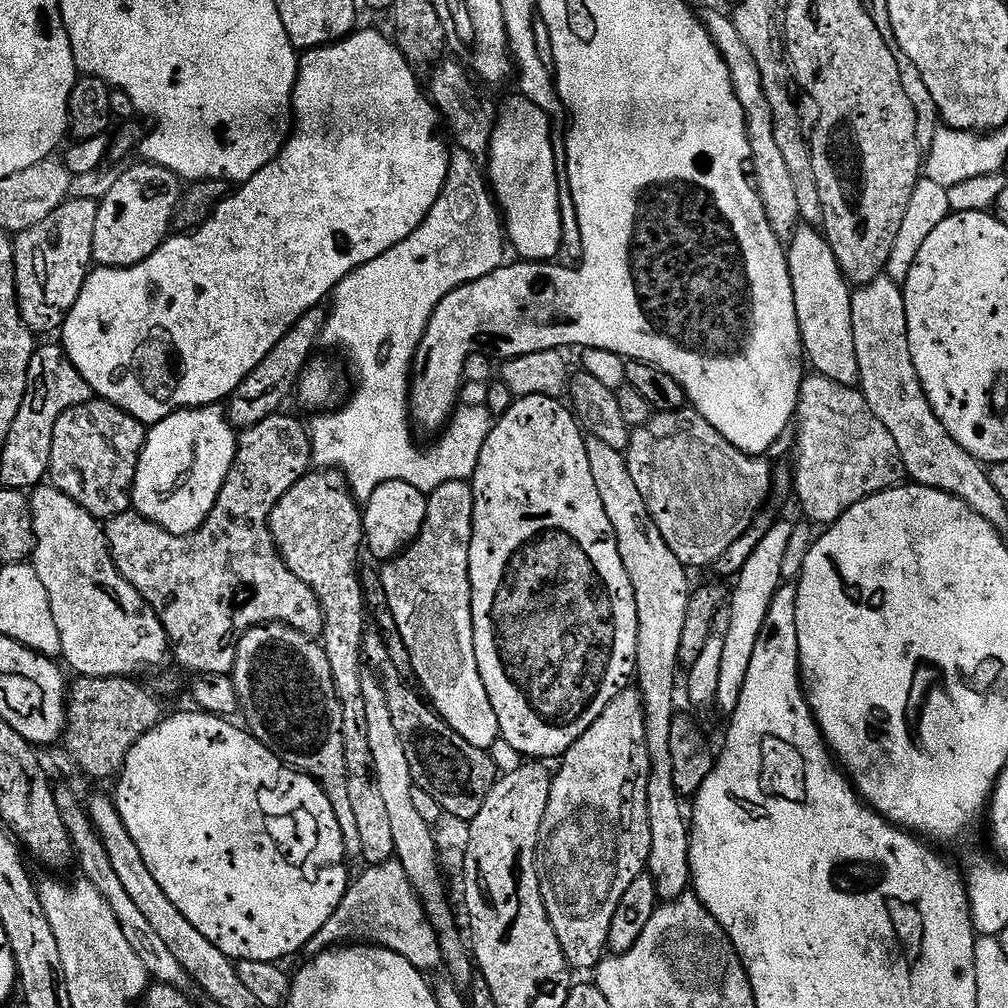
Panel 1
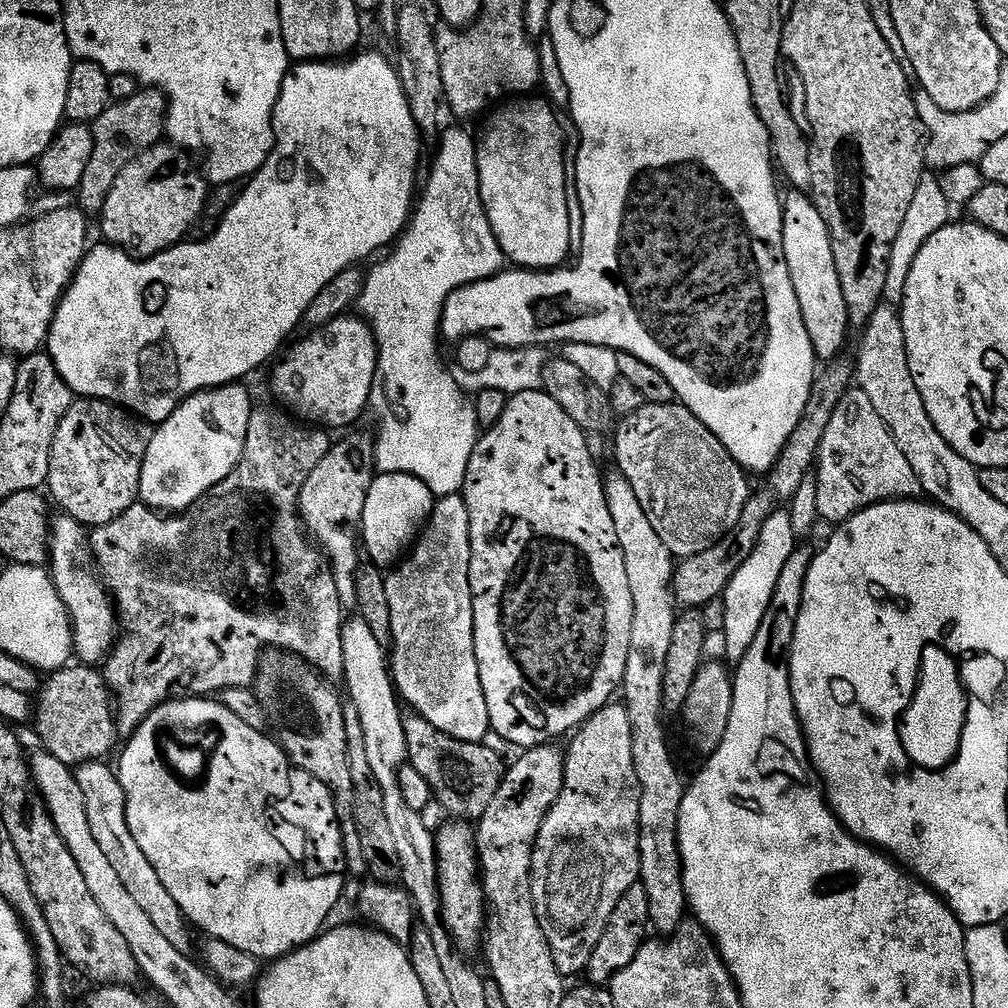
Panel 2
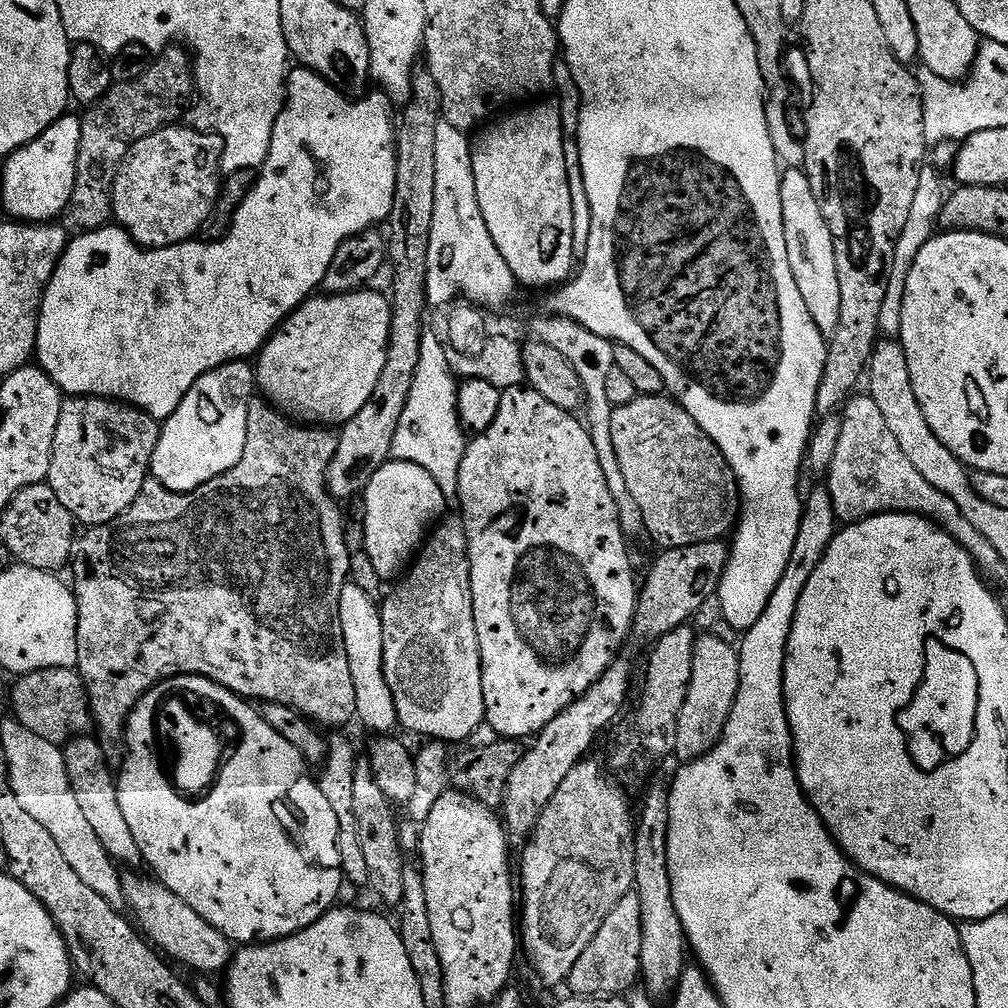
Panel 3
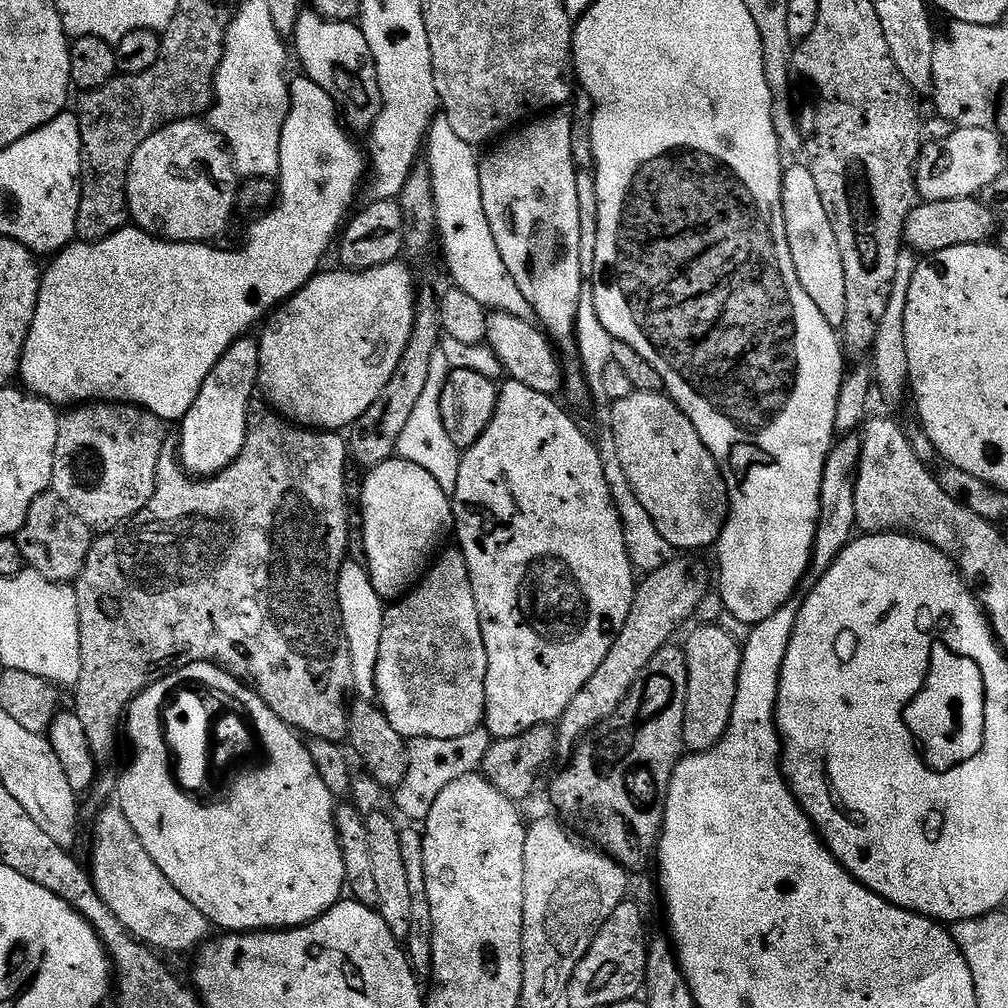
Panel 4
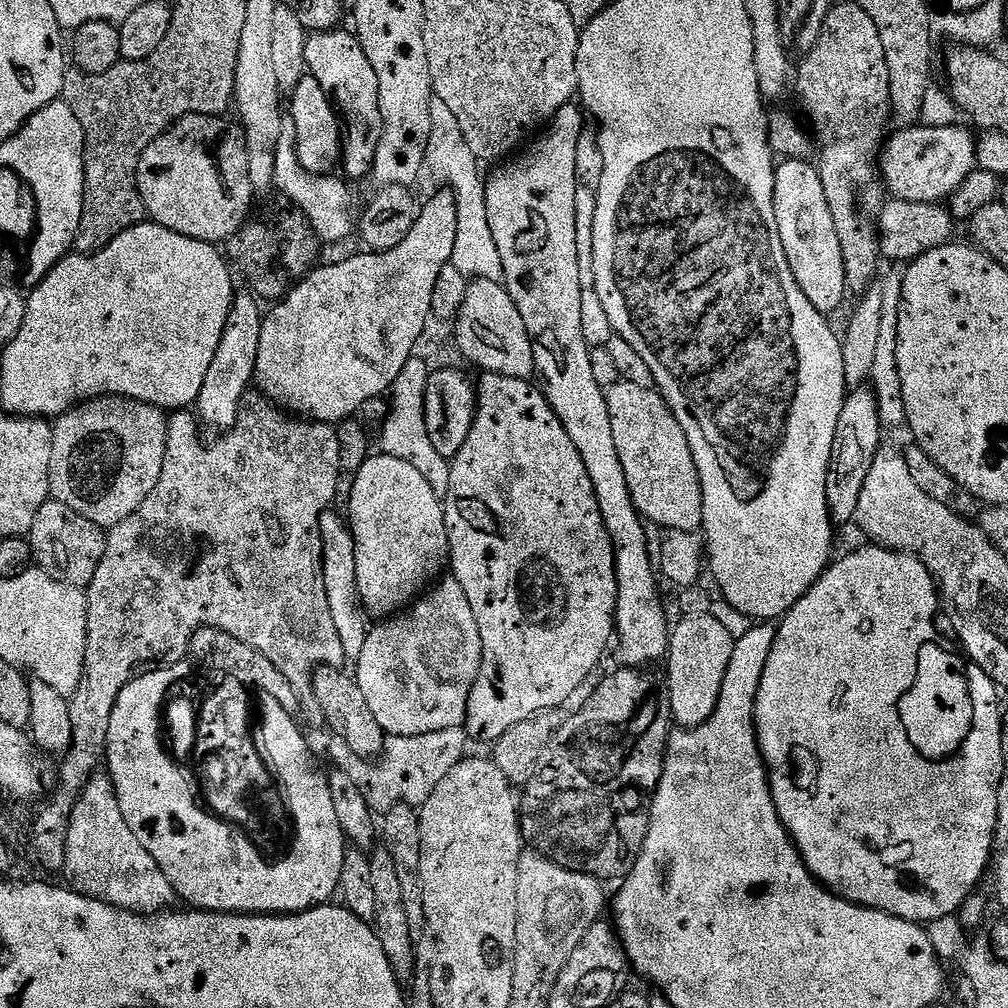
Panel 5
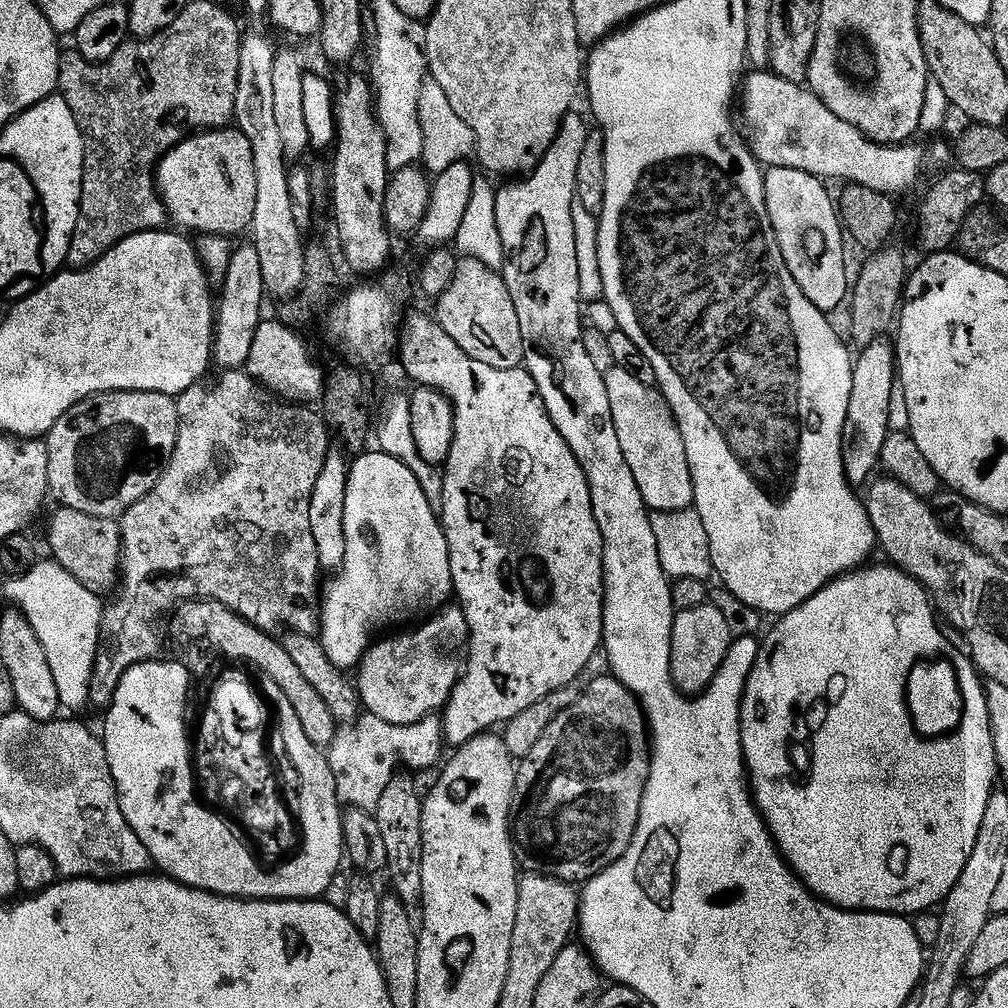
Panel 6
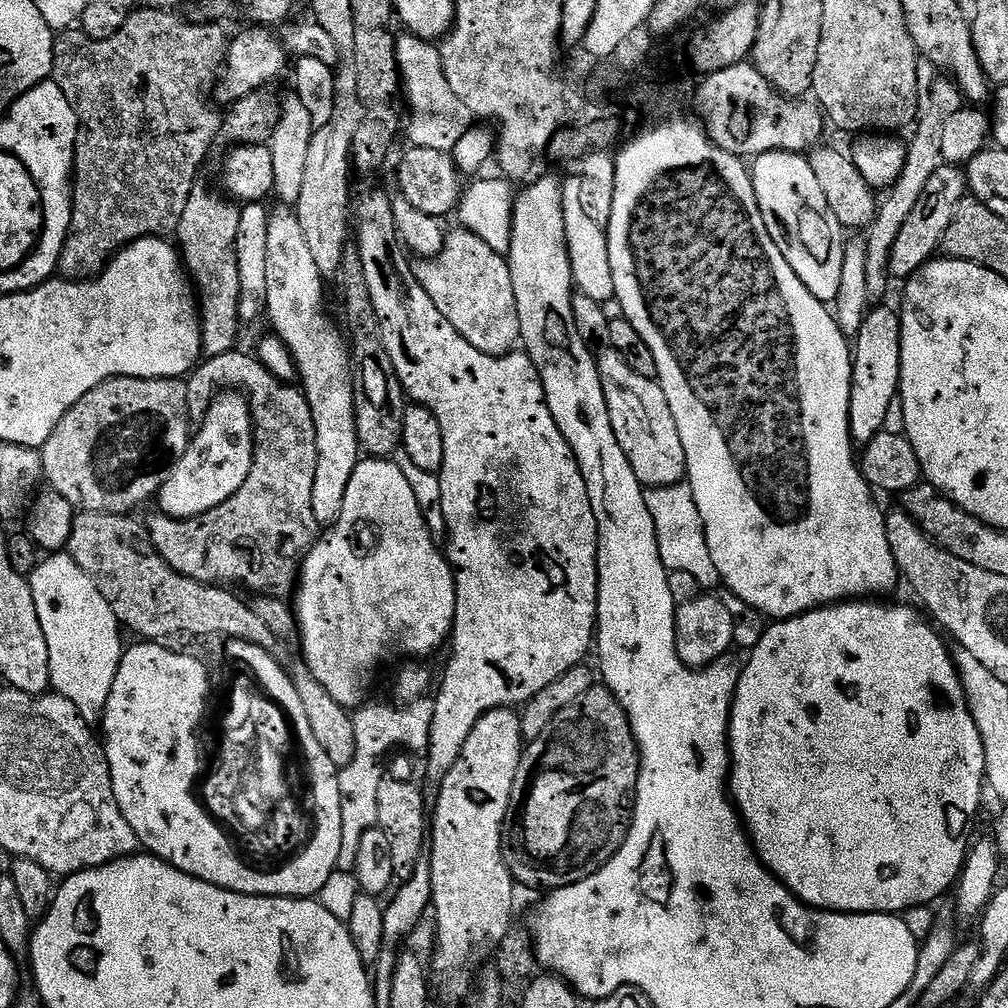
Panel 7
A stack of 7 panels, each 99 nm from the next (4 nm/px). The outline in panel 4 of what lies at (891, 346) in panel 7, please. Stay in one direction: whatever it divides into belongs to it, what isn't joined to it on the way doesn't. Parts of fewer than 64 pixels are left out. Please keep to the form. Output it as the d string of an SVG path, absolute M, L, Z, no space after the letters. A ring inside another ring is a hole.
M844 434L833 443L832 451L828 454L828 461L822 474L820 487L820 517L816 526L816 537L812 546L810 572L813 577L819 578L832 560L853 539L857 531L856 515L854 514L854 490L856 485L856 467L860 465L861 437L856 434Z

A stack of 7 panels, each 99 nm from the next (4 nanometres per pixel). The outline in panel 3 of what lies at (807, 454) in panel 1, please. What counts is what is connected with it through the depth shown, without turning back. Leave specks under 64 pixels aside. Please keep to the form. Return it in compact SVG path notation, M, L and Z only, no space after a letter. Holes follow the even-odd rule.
M870 394L860 395L853 395L842 409L838 450L826 479L837 521L847 526L871 516L881 516L883 512L912 512L916 516L925 516L952 535L969 552L985 577L1000 576L1006 572L1002 558L998 558L996 551L973 530L952 501L934 490L934 486L930 486L930 482L926 482L926 478L910 466L910 458L902 454L902 446L898 446L894 434L890 434L890 426L886 426L886 418L882 418L878 402L874 402Z

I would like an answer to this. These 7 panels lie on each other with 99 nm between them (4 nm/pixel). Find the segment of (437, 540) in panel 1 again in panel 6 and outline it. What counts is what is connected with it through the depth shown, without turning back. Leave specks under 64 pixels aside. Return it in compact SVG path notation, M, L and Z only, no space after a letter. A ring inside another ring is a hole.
M445 606L427 622L401 632L401 636L369 647L358 665L358 691L368 714L394 726L408 727L427 716L443 713L466 667L470 630L459 606Z

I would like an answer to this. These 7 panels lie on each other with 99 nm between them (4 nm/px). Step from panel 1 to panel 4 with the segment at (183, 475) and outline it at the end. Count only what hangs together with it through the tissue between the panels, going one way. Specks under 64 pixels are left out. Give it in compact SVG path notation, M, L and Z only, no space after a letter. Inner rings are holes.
M245 334L237 338L237 340L234 341L233 344L226 349L226 351L224 351L220 361L218 361L218 363L216 363L216 365L214 365L210 370L210 374L206 378L206 382L202 386L202 390L198 394L198 398L194 398L194 402L190 406L190 410L186 413L184 419L179 421L178 428L180 428L180 452L178 448L178 459L180 461L181 468L193 477L207 478L215 475L217 472L220 472L221 469L227 468L228 465L235 460L236 455L244 448L244 439L248 433L248 413L250 411L250 405L248 405L248 403L252 400L252 391L254 393L257 391L258 381L260 379L260 346L259 343L253 339L253 337L252 340L250 337L251 335Z

